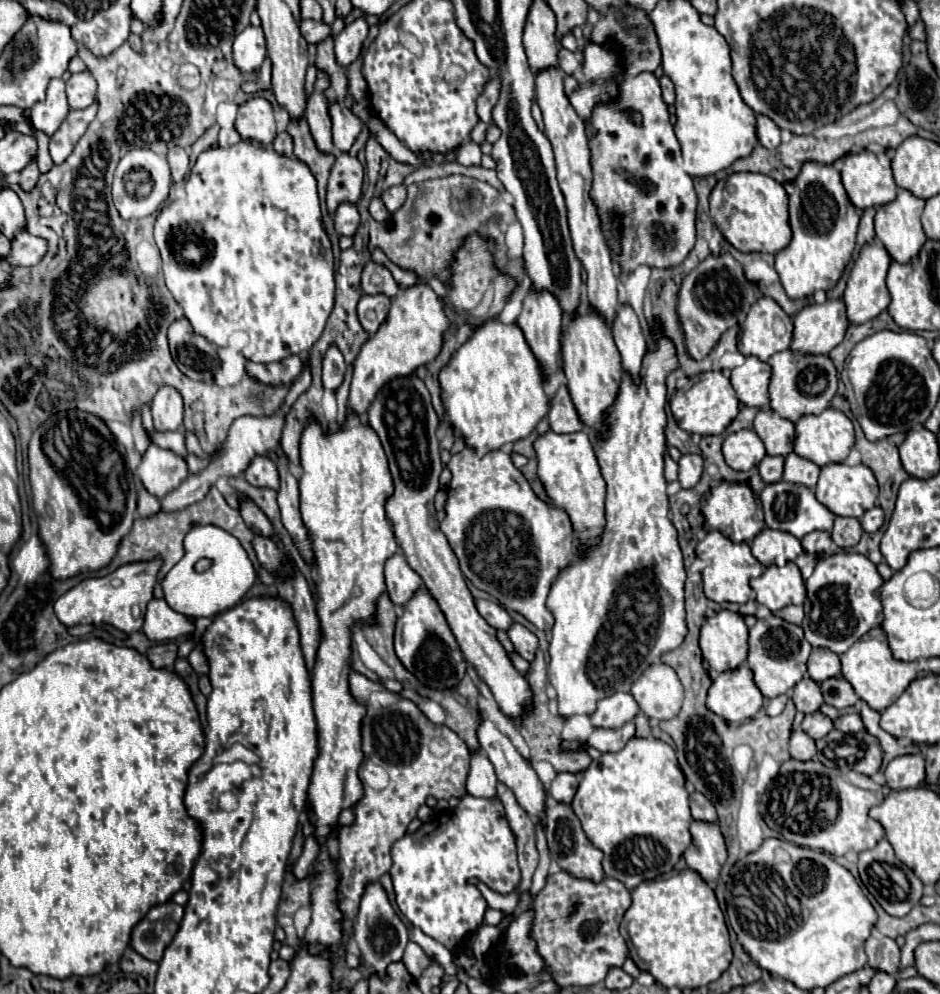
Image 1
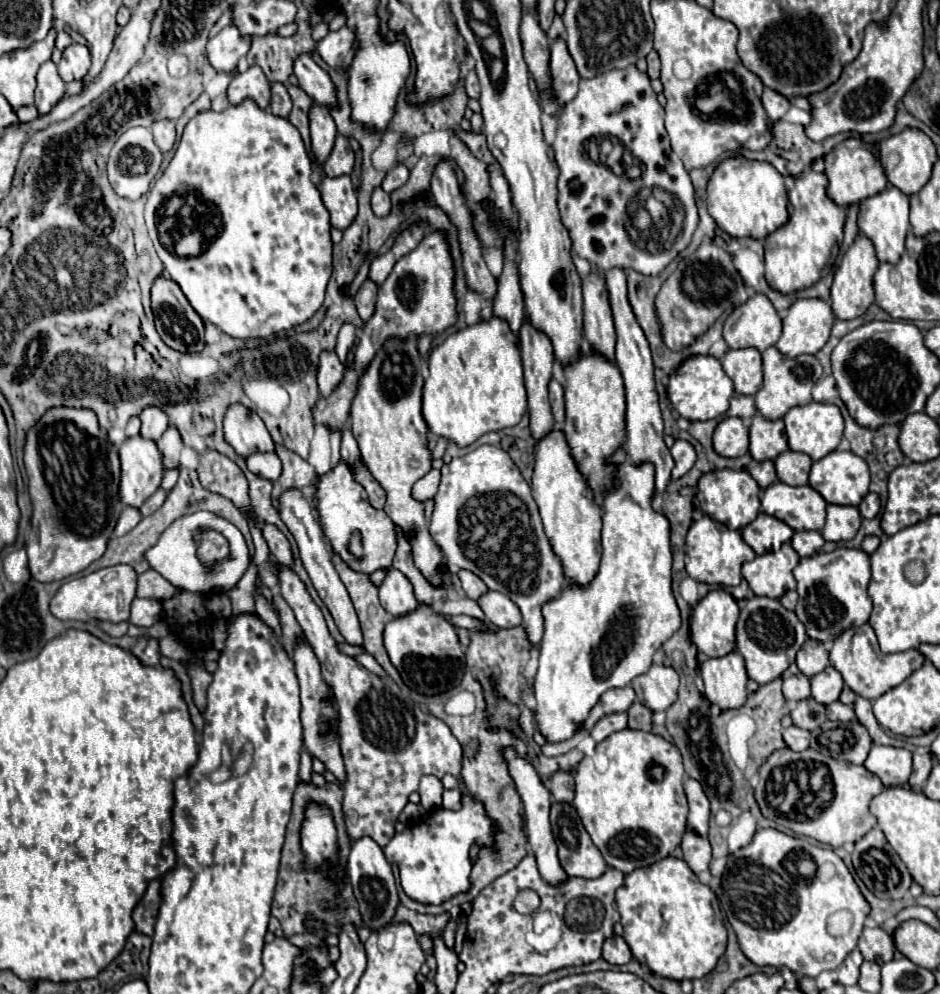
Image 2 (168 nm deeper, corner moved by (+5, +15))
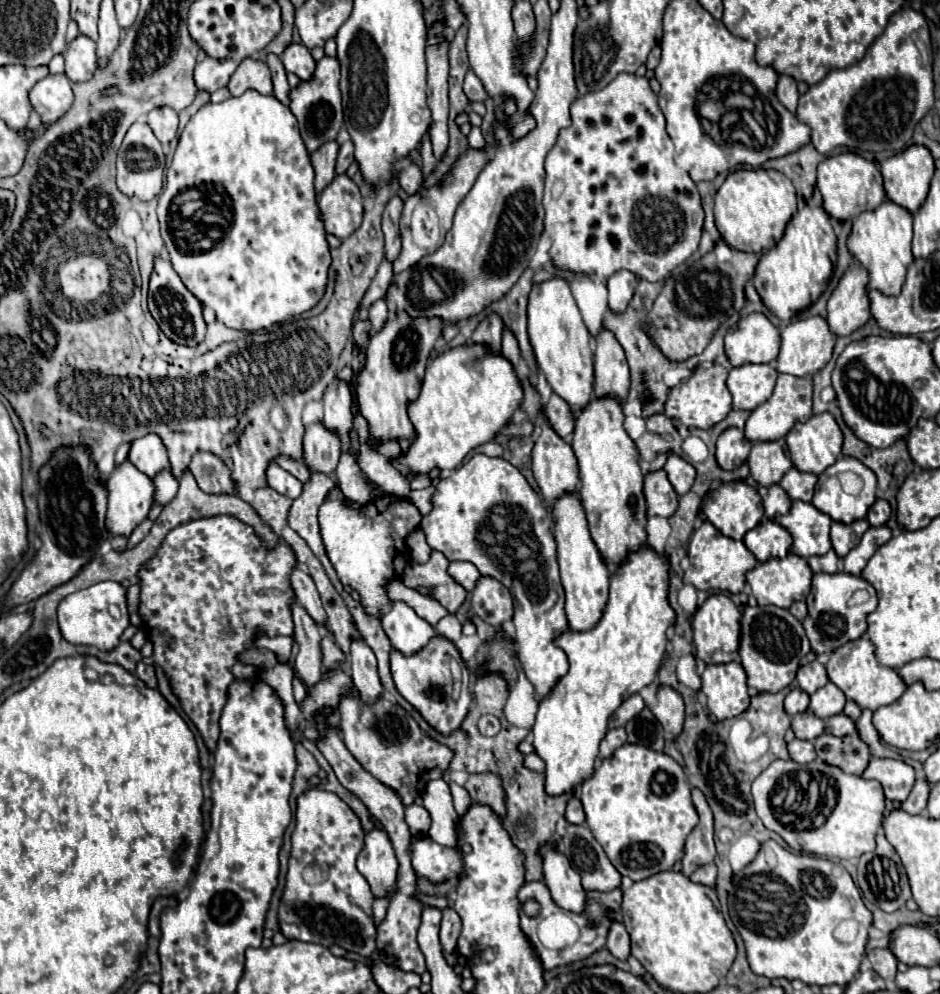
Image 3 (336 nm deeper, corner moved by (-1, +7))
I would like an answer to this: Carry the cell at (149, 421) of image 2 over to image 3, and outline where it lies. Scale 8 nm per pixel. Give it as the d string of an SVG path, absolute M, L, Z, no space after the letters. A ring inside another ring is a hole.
M147 434L139 440L133 440L127 460L131 460L131 464L135 464L139 472L143 472L145 476L151 476L151 480L169 464L165 446L161 438L155 434Z

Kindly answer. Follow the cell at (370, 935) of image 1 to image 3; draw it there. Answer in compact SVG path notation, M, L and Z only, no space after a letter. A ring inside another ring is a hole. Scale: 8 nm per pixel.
M375 828L365 834L365 848L357 858L359 872L371 884L375 898L391 896L397 880L397 856L385 830Z

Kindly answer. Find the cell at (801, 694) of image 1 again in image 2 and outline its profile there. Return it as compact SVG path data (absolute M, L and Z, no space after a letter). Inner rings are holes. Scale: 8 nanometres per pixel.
M797 672L795 676L783 680L783 696L791 702L797 702L797 700L805 700L811 696L811 682L805 674Z

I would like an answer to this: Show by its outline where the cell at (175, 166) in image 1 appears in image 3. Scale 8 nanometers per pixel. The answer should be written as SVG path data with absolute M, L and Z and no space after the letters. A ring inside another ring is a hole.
M153 108L149 114L147 114L147 124L151 126L151 130L155 132L157 140L167 146L175 134L177 134L177 112L173 108Z

